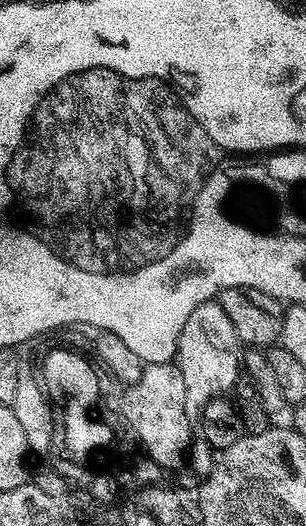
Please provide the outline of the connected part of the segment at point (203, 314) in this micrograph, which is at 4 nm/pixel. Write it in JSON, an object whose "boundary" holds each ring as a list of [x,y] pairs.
{"boundary":[[[217,301],[205,302],[195,309],[188,316],[187,322],[183,325],[180,338],[177,340],[176,362],[178,369],[183,375],[185,402],[191,409],[203,409],[210,401],[222,396],[223,392],[229,392],[236,386],[239,379],[237,371],[239,369],[239,349],[241,342],[231,320],[225,315],[222,307]]]}

